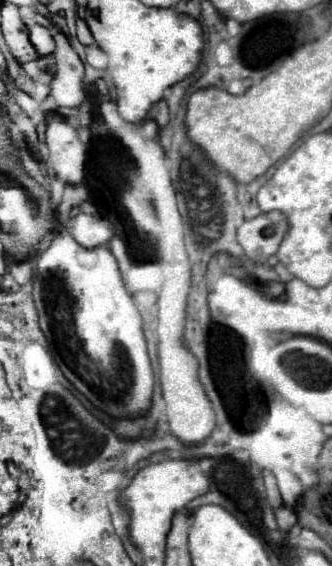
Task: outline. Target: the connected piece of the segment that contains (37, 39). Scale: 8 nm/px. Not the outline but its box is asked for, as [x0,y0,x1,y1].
[28,24,54,56]

